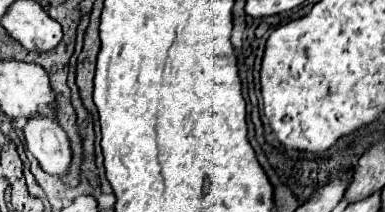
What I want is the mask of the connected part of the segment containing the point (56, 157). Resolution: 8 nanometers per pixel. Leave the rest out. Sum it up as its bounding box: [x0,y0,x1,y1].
[23,116,71,176]

